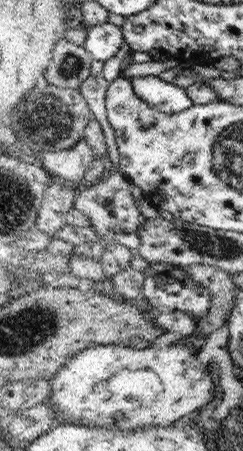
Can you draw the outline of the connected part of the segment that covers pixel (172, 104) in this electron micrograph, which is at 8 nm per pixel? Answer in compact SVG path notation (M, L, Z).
M138 76L132 80L136 93L164 113L174 115L195 106L188 88L164 81L160 76Z

